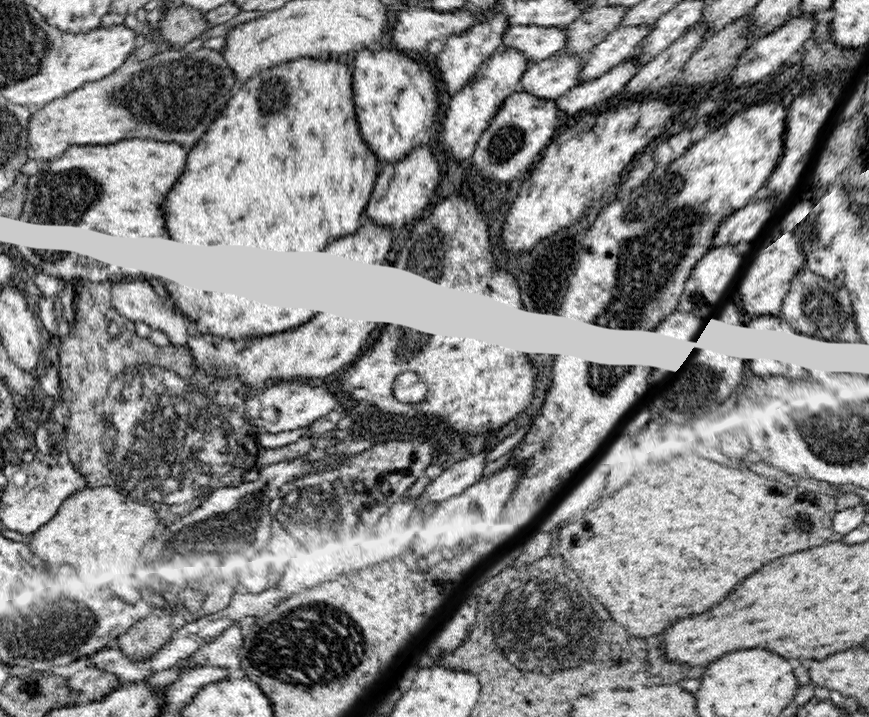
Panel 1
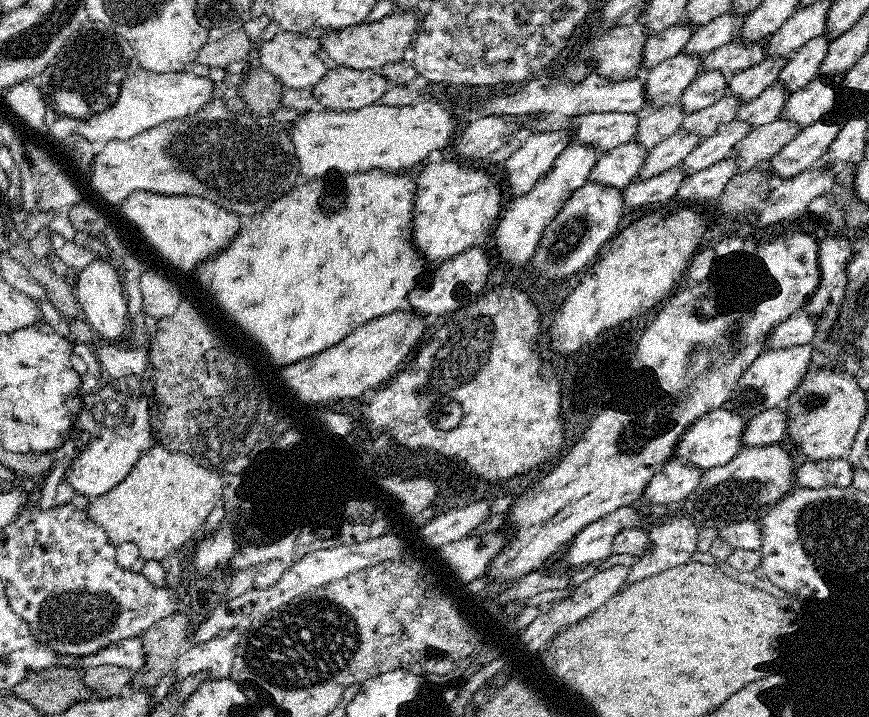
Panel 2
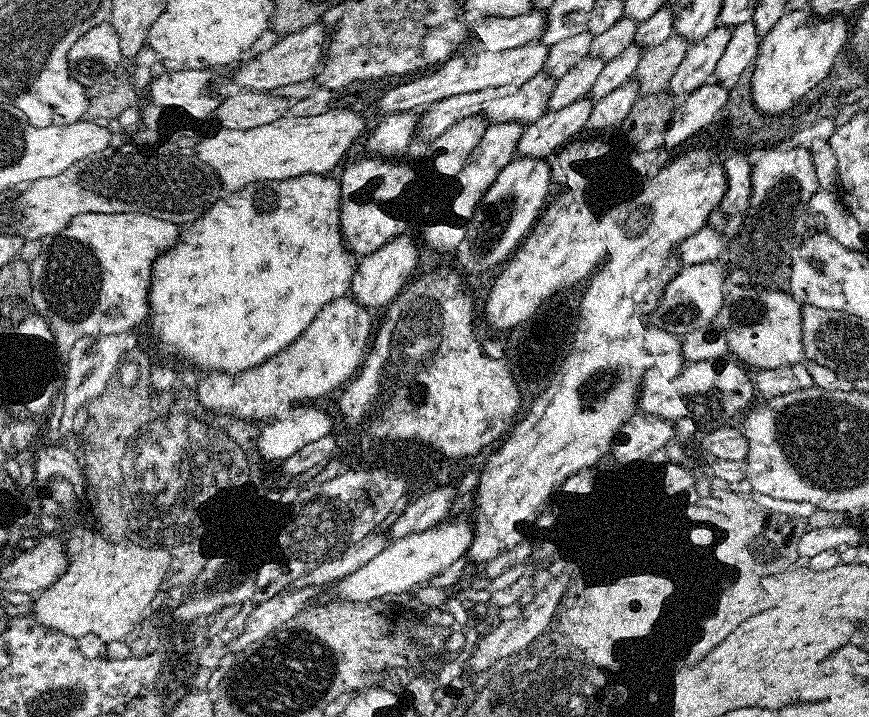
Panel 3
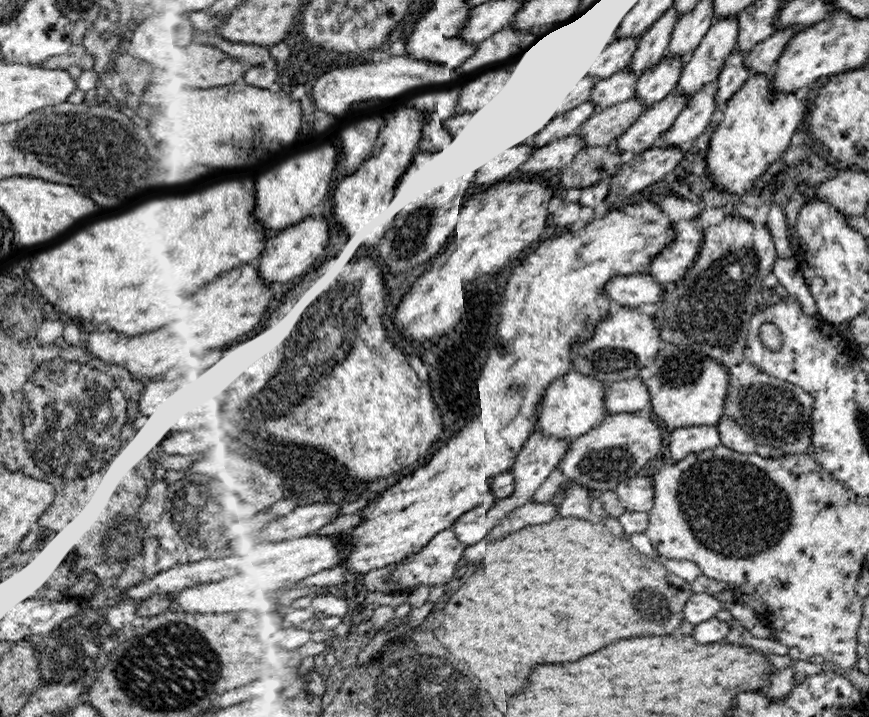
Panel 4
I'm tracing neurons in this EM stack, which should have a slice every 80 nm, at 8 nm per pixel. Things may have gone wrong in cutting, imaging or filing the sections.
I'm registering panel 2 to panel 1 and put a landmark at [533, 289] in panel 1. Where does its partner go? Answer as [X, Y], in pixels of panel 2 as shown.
[584, 377]

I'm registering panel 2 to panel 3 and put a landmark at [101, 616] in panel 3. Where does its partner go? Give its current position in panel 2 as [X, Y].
[142, 530]

